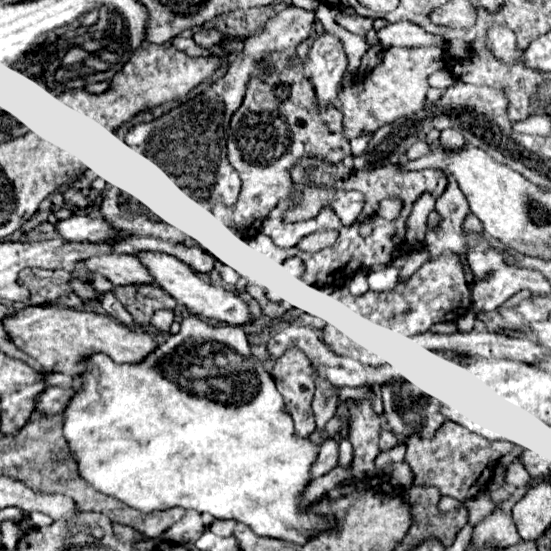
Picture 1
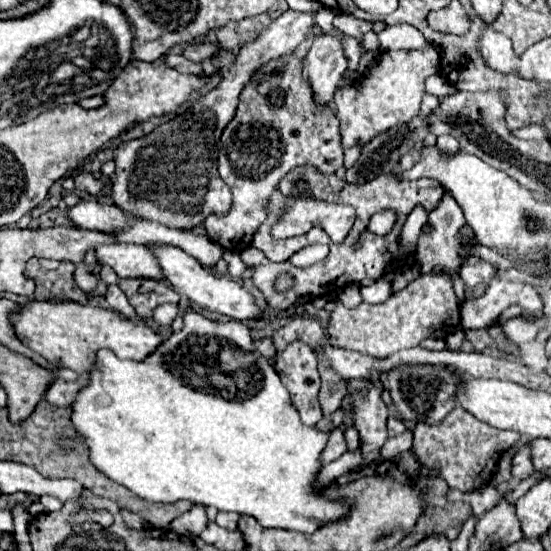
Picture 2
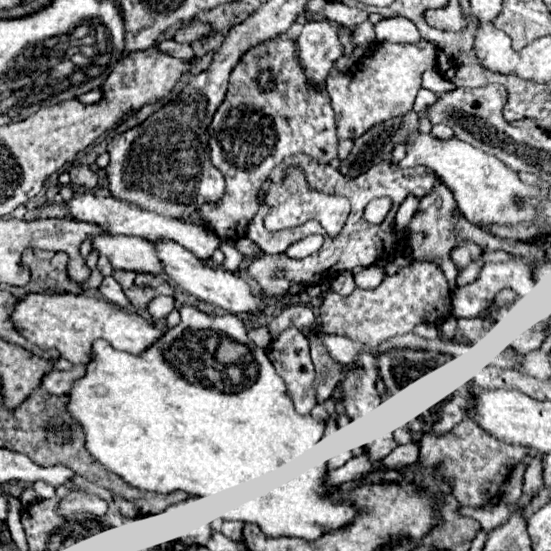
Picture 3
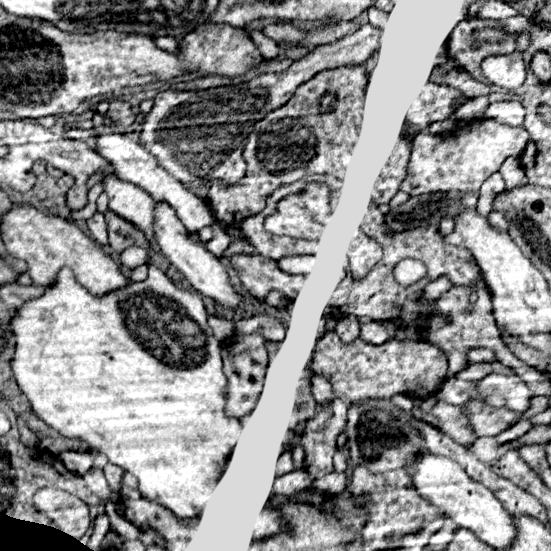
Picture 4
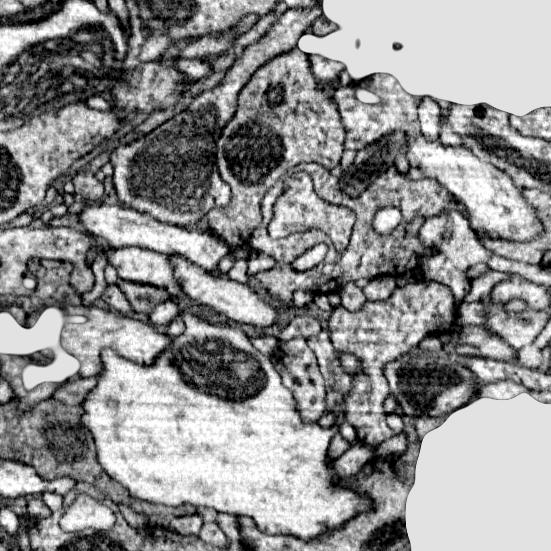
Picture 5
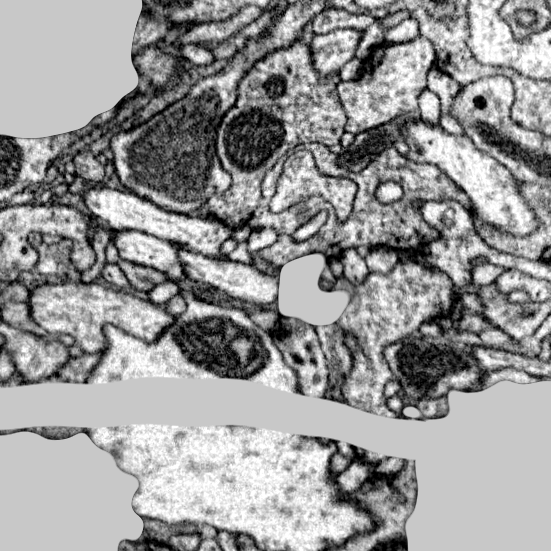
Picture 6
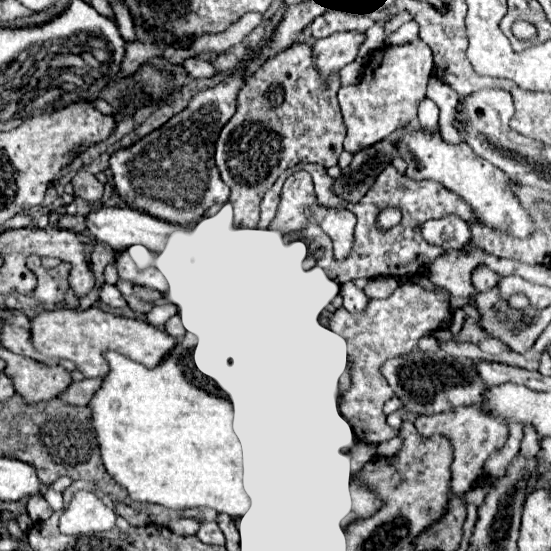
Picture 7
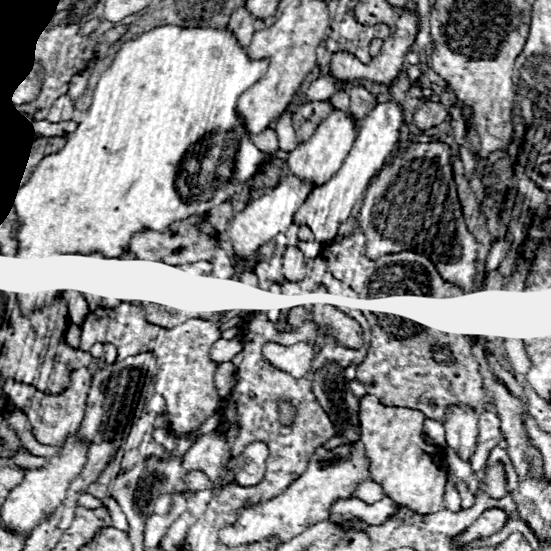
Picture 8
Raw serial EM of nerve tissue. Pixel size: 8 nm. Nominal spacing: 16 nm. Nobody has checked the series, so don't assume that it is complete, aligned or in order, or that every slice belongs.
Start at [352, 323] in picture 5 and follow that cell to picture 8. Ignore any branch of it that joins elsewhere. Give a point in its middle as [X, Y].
[186, 376]

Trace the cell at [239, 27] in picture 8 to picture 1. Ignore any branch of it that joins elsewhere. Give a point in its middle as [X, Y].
[54, 402]

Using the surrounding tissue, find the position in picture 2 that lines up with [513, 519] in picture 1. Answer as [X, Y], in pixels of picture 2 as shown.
[516, 514]

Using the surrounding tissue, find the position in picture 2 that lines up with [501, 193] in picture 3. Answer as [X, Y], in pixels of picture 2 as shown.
[513, 214]

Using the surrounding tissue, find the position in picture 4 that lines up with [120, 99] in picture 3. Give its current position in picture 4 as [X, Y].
[191, 59]

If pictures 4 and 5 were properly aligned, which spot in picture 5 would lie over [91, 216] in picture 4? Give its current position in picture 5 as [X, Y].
[105, 292]

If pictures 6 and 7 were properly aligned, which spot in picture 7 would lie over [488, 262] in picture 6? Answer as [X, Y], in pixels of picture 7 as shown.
[488, 269]

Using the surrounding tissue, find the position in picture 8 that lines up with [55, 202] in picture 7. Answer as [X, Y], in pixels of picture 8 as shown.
[427, 80]

